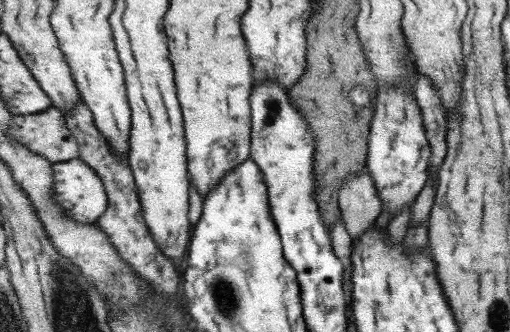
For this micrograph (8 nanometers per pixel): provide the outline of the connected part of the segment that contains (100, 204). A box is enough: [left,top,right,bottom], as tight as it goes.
[53,159,109,224]

